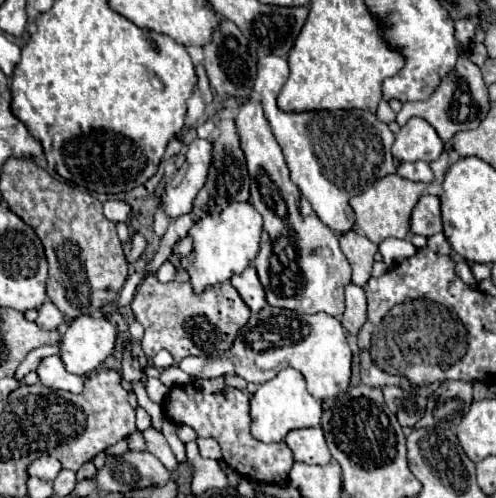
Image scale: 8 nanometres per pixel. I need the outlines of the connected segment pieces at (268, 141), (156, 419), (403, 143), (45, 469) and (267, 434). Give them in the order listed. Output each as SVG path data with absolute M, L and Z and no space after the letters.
M247 100L241 104L235 124L247 158L251 204L263 216L263 228L271 240L271 246L263 246L253 260L265 288L267 302L271 306L297 310L301 314L325 312L341 318L345 310L343 290L347 284L351 284L351 264L339 248L337 234L329 226L323 226L317 216L301 216L299 188L289 180L289 168L279 144L271 134L269 122L263 116L261 104L257 100Z
M133 384L133 388L135 388L135 394L137 394L137 402L139 402L139 406L141 406L141 408L151 416L151 420L153 420L151 428L155 428L155 430L161 432L161 424L163 424L163 418L165 418L163 410L157 406L157 402L153 402L153 400L147 396L143 384Z
M411 118L397 134L391 146L391 154L401 162L433 162L439 158L443 142L435 128L423 118Z
M43 454L29 466L29 476L37 476L41 480L53 482L61 470L61 462L57 458L51 458L49 454Z
M295 368L281 370L275 378L267 380L259 386L259 390L251 396L251 434L265 442L281 442L287 432L297 428L319 428L321 426L321 414L323 406L317 398L309 394L305 388L305 378Z

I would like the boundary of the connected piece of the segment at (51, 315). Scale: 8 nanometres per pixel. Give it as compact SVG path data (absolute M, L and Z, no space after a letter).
M47 300L41 308L39 308L39 318L35 320L43 330L53 330L53 328L57 328L57 326L61 326L61 324L65 324L67 322L67 326L71 324L71 320L69 318L65 318L65 314L51 302L51 300Z

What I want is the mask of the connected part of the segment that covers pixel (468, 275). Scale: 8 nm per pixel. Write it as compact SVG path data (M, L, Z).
M460 259L456 262L455 272L457 276L459 276L459 278L461 278L463 282L465 282L466 284L469 284L469 286L473 288L478 287L478 283L475 280L474 275L471 270L471 266L464 259Z

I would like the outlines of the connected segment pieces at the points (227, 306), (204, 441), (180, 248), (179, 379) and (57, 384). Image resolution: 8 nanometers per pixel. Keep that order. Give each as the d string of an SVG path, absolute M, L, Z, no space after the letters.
M147 274L137 286L131 310L135 320L145 328L145 336L141 340L145 354L153 358L159 350L167 350L175 364L179 364L185 356L225 354L251 314L239 298L239 292L229 282L211 286L201 296L195 296L189 282L173 280L163 284L155 274Z
M197 438L197 446L203 458L213 458L213 460L221 458L221 448L213 438Z
M185 236L185 238L181 238L177 244L175 244L175 250L173 250L173 254L171 254L171 262L175 264L175 268L181 272L181 266L179 266L179 256L183 256L183 254L189 254L191 252L191 238L189 236Z
M177 366L163 368L159 380L161 380L165 386L171 386L171 388L175 388L175 386L185 386L187 382L191 382L191 378L189 378L185 372L181 372Z
M47 356L41 360L37 368L39 380L43 386L53 390L67 390L73 394L79 394L83 390L83 378L69 374L63 366L63 360L59 356Z

